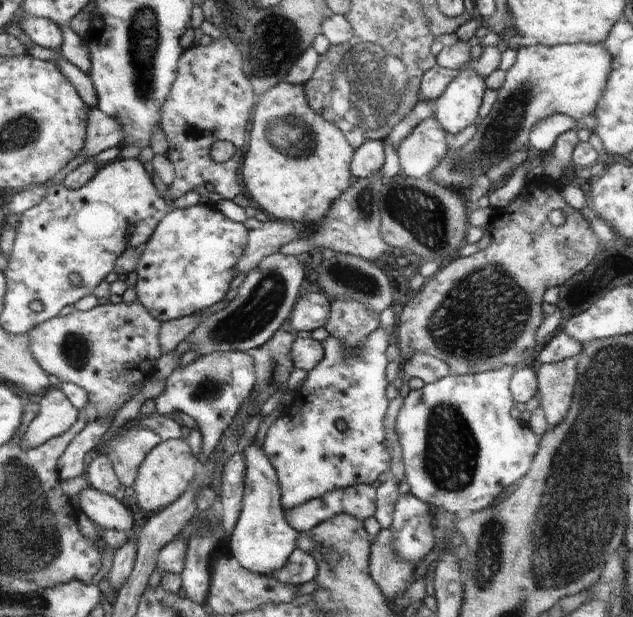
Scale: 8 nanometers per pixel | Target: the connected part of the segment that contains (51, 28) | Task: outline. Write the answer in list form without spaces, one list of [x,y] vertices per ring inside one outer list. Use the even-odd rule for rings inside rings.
[[[26,16],[17,20],[19,25],[35,44],[56,50],[64,44],[64,31],[59,21],[40,18],[40,16]]]

